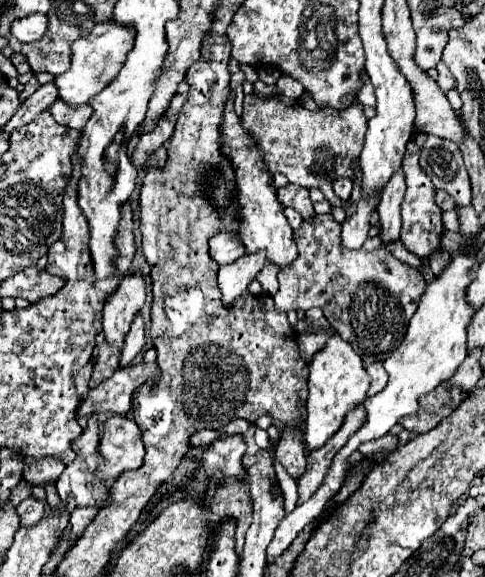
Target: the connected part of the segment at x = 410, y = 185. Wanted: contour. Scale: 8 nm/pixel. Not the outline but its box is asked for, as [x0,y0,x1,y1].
[401,139,443,259]

